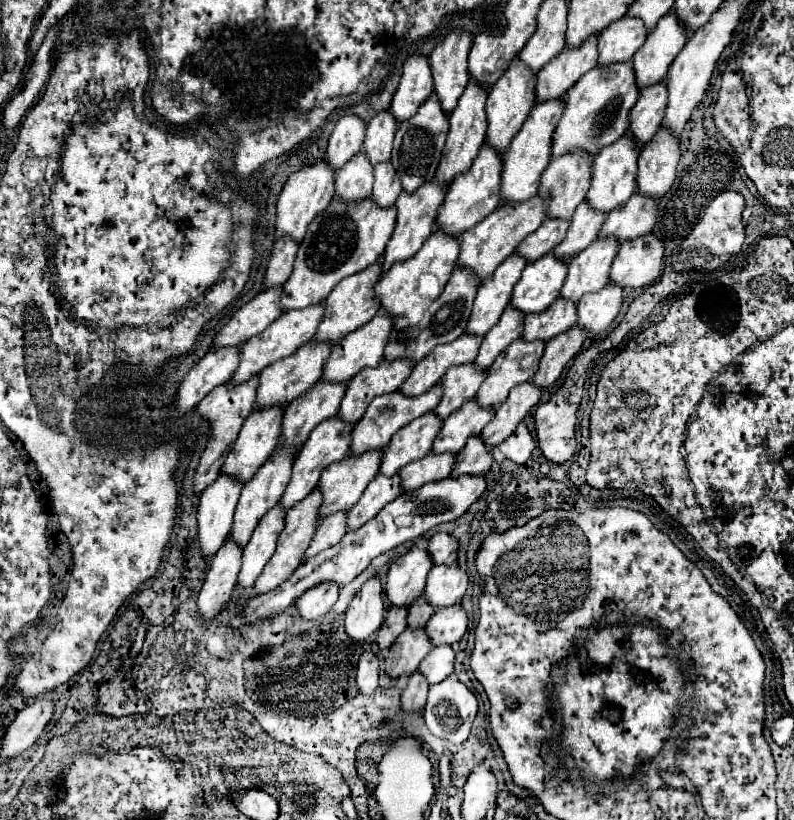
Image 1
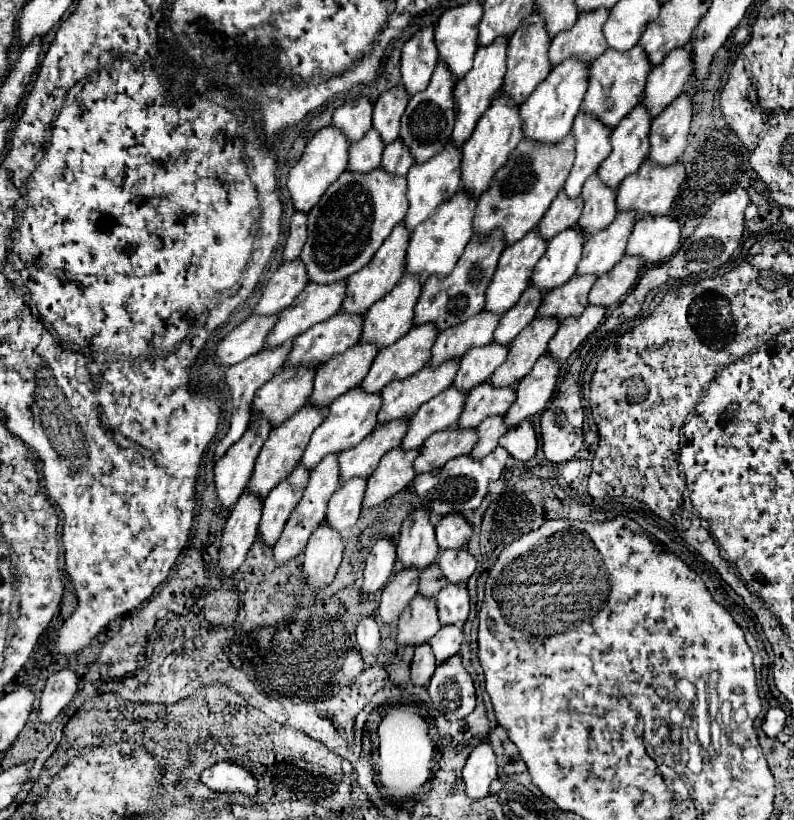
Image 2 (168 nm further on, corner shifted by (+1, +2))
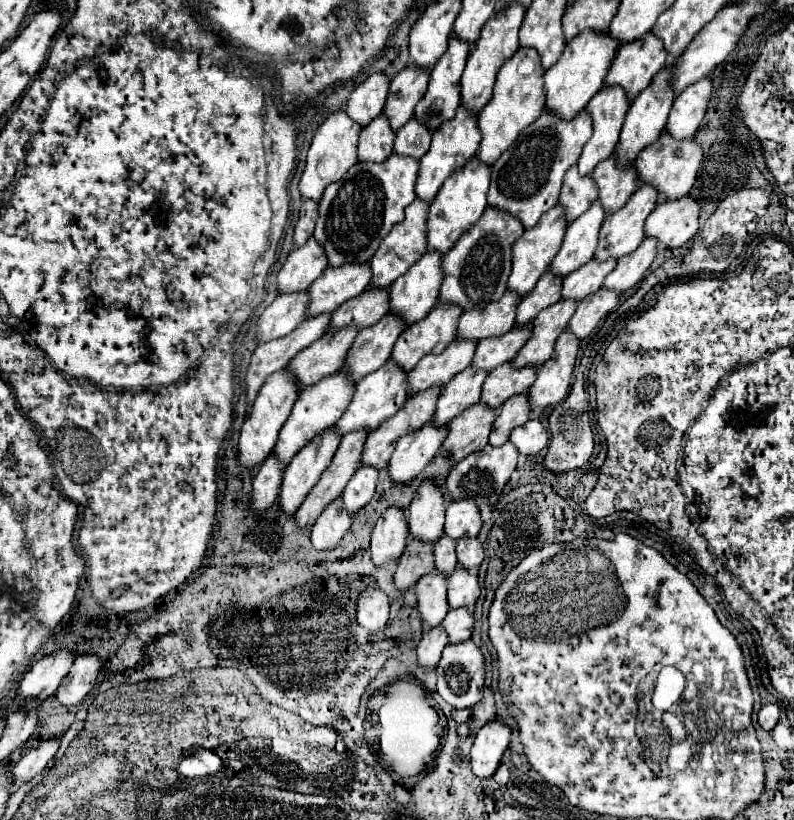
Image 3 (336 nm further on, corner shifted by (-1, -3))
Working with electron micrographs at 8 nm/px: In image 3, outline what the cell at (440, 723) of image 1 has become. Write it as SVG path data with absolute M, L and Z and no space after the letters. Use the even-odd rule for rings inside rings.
M472 640L458 642L458 644L448 644L442 652L442 658L436 668L438 674L438 686L436 692L442 700L446 700L454 708L468 708L474 706L482 698L482 688L484 688L484 656L476 648Z

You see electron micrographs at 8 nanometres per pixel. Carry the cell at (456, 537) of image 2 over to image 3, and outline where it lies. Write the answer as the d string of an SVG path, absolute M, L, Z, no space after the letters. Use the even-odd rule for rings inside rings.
M472 500L450 502L446 510L446 526L444 532L448 538L474 538L482 528L480 512Z

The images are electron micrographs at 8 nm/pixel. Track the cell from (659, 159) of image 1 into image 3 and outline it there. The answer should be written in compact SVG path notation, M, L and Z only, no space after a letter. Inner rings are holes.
M702 78L694 86L688 86L682 94L678 94L668 116L666 132L672 138L680 140L694 138L704 118L710 94L712 94L710 78Z

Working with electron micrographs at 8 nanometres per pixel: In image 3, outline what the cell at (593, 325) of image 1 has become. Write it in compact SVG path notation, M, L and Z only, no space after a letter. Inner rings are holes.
M644 238L644 242L626 258L620 258L614 272L610 272L604 280L604 288L606 290L616 290L620 294L624 294L626 290L630 290L632 286L636 286L646 270L650 268L654 256L656 256L658 244L652 238Z

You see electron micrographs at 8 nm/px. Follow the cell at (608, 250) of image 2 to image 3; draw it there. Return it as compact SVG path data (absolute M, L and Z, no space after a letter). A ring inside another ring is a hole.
M642 184L642 188L638 188L630 196L626 206L622 206L620 210L608 214L604 218L604 222L602 222L602 228L600 228L600 238L598 238L598 248L594 252L594 260L596 262L606 262L610 258L612 260L620 260L622 256L632 254L642 244L642 240L644 240L644 220L654 210L656 200L658 200L658 194L656 194L654 186Z

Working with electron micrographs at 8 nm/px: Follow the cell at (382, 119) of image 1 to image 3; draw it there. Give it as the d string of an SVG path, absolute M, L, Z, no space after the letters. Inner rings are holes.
M408 66L392 82L384 104L384 116L388 118L394 132L398 132L414 114L414 106L426 94L428 76L424 68Z

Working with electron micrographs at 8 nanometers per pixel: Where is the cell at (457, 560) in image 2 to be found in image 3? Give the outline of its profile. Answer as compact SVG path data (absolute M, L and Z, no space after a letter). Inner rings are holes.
M478 538L458 540L456 554L458 554L458 566L462 566L466 570L478 570L478 566L484 560L484 550L482 550L482 544Z

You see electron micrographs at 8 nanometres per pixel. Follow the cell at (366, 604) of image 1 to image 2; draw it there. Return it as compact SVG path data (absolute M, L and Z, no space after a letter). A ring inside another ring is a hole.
M382 537L374 543L364 569L364 583L362 583L362 597L368 597L382 589L394 569L396 563L396 543L390 537Z

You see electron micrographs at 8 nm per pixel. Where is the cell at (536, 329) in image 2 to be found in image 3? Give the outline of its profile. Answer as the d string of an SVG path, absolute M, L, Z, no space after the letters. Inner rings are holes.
M560 300L554 306L542 310L532 322L530 340L516 354L512 366L518 370L526 366L534 366L534 368L542 366L542 362L546 362L552 356L554 342L564 332L568 320L574 316L576 306L578 304L574 300Z

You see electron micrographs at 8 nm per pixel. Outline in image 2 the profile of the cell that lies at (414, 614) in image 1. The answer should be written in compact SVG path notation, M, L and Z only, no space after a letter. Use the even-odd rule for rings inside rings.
M434 561L432 565L428 565L428 567L420 573L420 589L418 589L418 591L420 591L422 595L434 597L444 585L446 585L446 579L444 579L444 575L440 573L438 561Z

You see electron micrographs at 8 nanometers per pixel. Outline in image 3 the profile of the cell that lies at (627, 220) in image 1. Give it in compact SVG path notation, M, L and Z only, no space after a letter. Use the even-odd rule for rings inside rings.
M662 132L662 136L654 144L646 146L646 150L638 154L638 158L634 160L634 168L638 172L638 182L654 186L660 200L674 200L690 192L690 188L696 182L696 172L700 168L700 162L702 162L702 148L698 142L694 140L678 142L670 138L666 132Z

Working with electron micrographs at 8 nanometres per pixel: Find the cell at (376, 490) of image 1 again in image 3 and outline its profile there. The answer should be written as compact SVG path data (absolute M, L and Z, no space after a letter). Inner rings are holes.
M430 422L418 432L402 436L388 462L390 480L394 484L410 484L436 456L446 436L446 428L436 428Z

